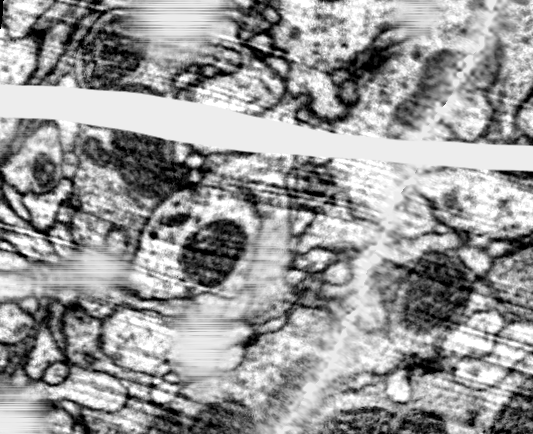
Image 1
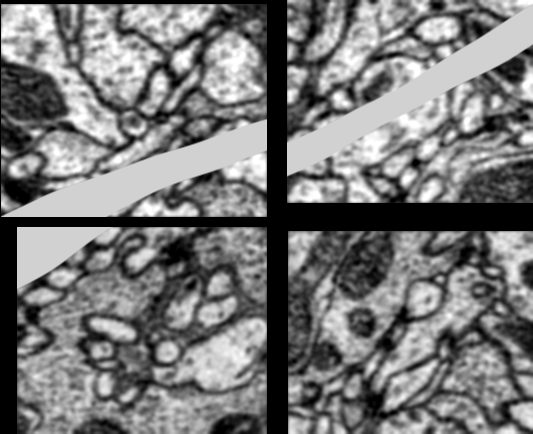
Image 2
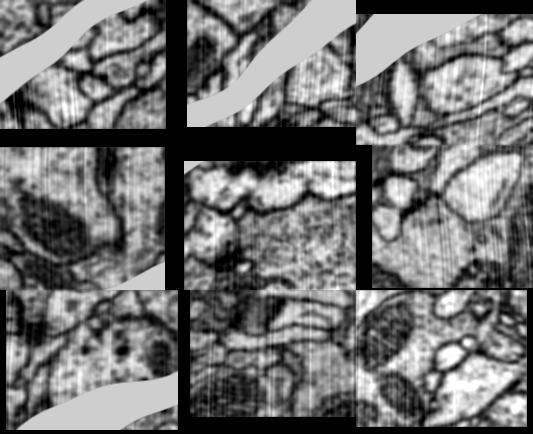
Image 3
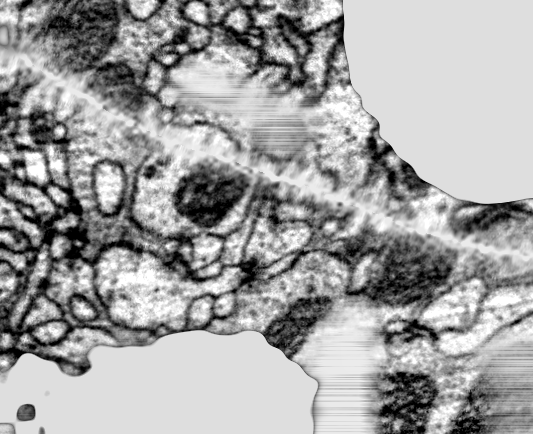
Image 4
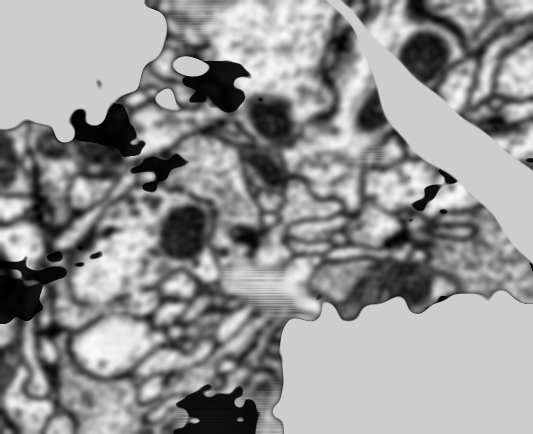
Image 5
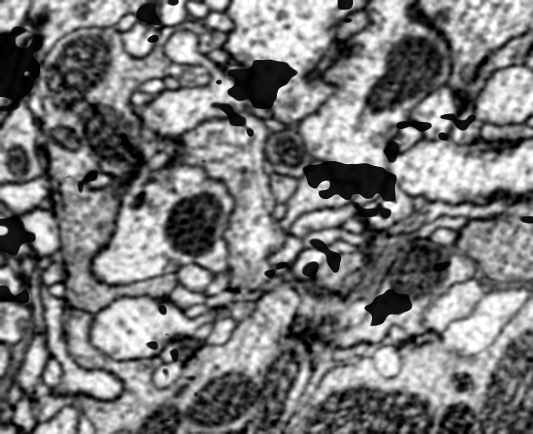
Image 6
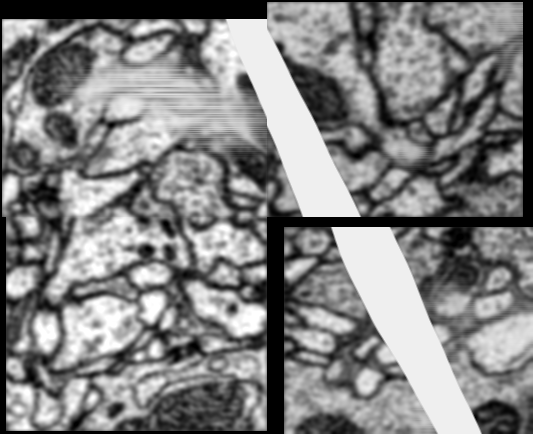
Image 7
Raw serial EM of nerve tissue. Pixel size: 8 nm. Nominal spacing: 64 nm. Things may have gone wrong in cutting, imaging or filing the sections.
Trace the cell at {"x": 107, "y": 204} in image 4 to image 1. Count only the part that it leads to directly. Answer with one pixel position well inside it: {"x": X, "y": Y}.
{"x": 116, "y": 243}

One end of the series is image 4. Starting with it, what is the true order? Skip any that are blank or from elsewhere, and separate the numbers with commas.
4, 1, 6, 5, 3, 7, 2

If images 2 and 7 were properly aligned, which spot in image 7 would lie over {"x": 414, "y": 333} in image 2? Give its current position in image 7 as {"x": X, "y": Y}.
{"x": 113, "y": 140}

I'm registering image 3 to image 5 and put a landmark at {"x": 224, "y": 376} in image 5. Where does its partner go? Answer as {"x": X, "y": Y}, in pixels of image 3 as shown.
{"x": 243, "y": 352}

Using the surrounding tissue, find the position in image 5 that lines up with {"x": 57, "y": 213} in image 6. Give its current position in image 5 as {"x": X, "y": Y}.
{"x": 41, "y": 230}

